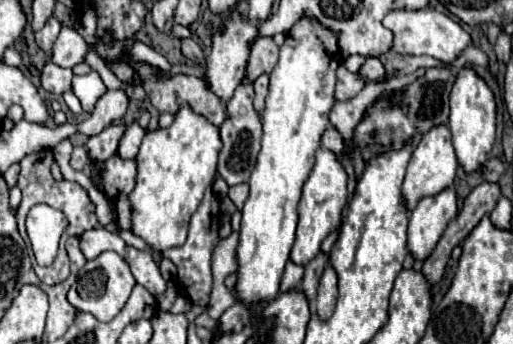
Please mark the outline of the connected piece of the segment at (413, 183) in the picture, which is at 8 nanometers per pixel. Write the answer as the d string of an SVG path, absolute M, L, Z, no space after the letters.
M445 125L431 129L427 135L423 135L419 145L415 147L411 159L409 159L407 175L401 185L401 197L403 197L407 211L413 211L423 197L431 197L431 195L437 195L443 189L447 189L455 179L457 167L459 165L457 165L457 157L453 151L453 143L451 143L451 133Z

